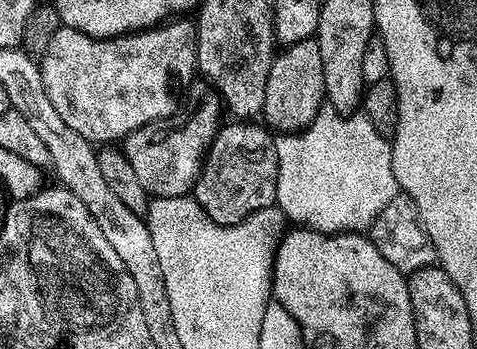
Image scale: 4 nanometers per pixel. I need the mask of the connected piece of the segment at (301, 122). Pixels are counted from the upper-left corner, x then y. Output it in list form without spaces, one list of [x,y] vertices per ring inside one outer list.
[[[315,37],[285,46],[273,57],[270,76],[266,76],[266,96],[262,118],[273,131],[299,132],[317,121],[320,105],[325,105],[322,57]]]

